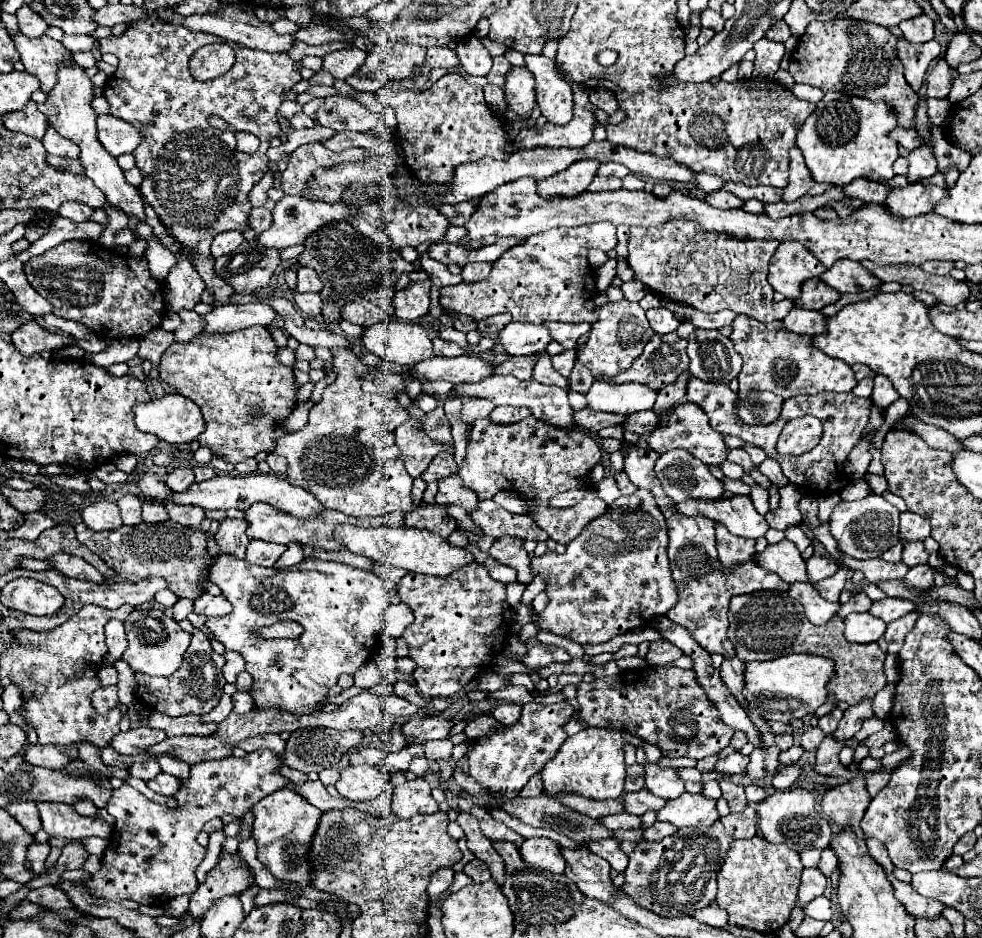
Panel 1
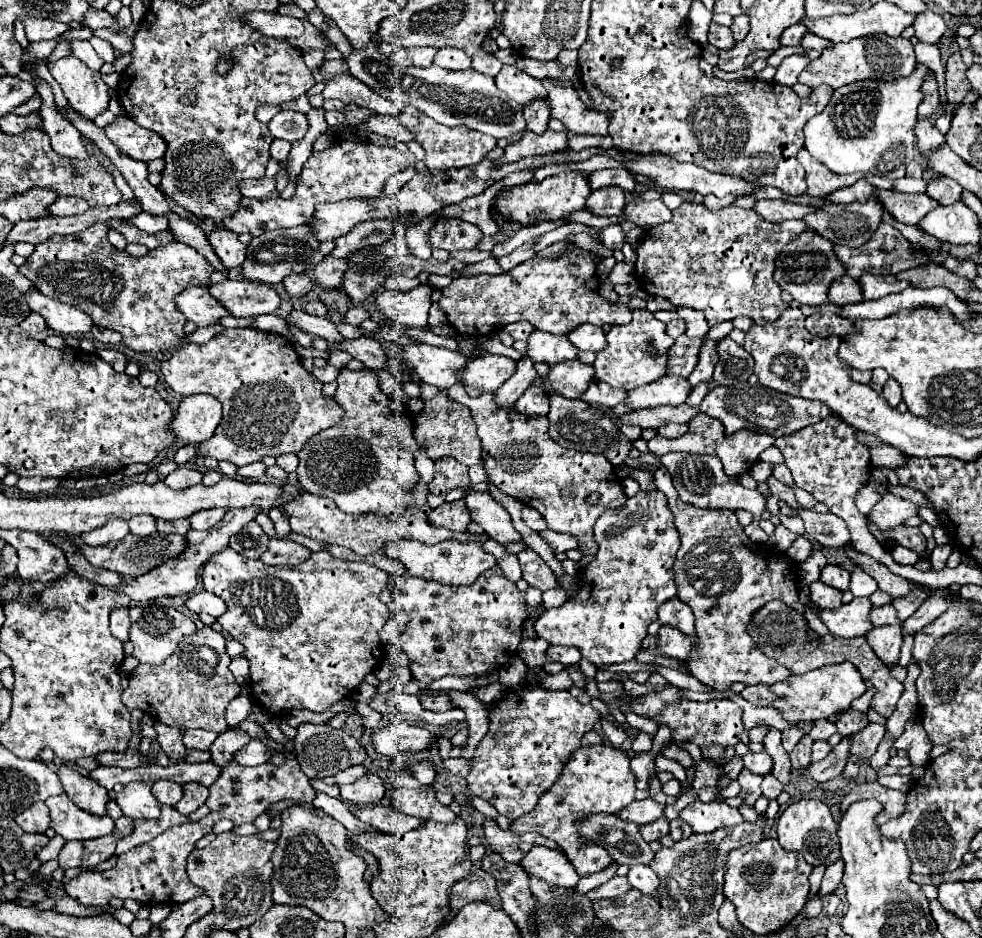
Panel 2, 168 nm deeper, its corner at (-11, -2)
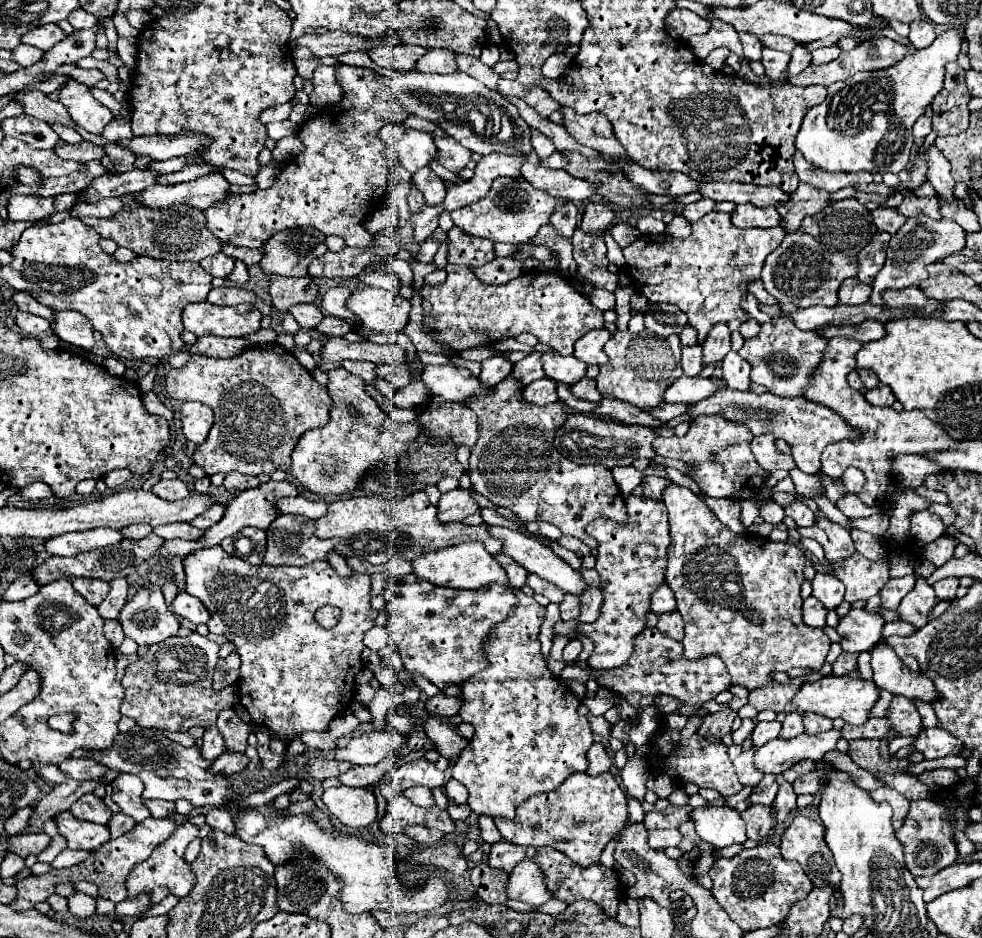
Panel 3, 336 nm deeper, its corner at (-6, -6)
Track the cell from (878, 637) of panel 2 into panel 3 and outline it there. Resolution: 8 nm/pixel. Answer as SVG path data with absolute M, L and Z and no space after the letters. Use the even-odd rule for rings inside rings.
M877 644L875 650L871 650L871 666L877 688L927 704L939 700L939 692L933 682L929 678L921 678L921 672L911 672L889 646Z

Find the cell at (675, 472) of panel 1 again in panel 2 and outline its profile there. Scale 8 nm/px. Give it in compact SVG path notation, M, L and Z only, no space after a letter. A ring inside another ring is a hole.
M676 452L662 456L662 464L672 474L672 482L680 494L682 502L688 502L698 508L726 508L726 510L750 510L754 520L752 524L744 528L745 534L756 543L766 543L769 536L759 526L760 514L766 508L766 498L758 490L748 490L740 486L734 478L728 478L722 470L722 462L716 456L702 456L702 454L688 454L688 452Z

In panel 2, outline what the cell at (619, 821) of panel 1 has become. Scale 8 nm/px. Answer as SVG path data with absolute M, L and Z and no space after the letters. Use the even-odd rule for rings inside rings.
M658 818L656 822L650 822L650 824L642 824L640 826L640 834L646 842L652 842L652 840L658 840L662 836L668 834L668 820L666 818Z

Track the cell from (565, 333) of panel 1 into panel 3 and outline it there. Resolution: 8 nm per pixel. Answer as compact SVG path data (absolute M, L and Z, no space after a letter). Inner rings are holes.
M607 328L603 330L591 330L581 340L575 342L575 356L587 364L605 364L607 354L603 350L603 344L611 338L611 332Z

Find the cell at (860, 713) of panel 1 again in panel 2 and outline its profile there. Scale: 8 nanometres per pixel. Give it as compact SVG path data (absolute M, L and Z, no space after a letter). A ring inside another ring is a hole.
M852 736L842 738L840 744L832 750L832 754L828 754L828 758L824 758L824 760L814 762L814 764L808 766L810 776L816 782L826 782L826 780L836 778L844 770L846 762L850 758L850 746L852 746Z

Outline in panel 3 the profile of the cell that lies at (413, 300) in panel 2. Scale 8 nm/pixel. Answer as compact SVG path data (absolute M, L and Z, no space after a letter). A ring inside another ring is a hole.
M357 288L345 302L345 306L359 318L361 326L373 332L399 332L405 328L411 312L411 304L381 288Z

